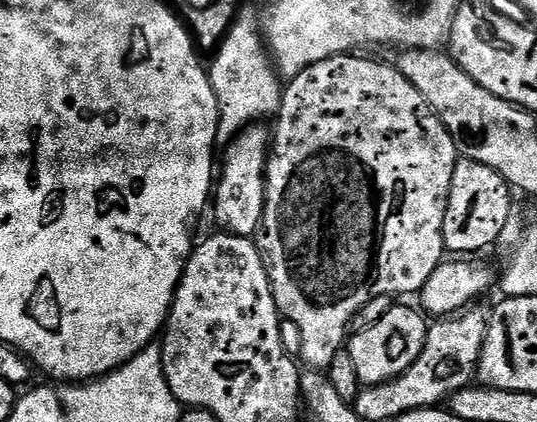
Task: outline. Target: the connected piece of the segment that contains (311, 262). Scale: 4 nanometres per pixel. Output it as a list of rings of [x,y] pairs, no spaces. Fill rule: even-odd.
[[[340,55],[321,59],[321,63],[313,63],[301,71],[301,75],[290,78],[283,90],[283,102],[278,116],[274,118],[273,140],[269,146],[267,158],[267,186],[265,187],[265,207],[263,223],[257,234],[259,254],[265,263],[265,271],[269,275],[269,283],[273,291],[275,306],[283,321],[293,323],[297,331],[301,331],[301,339],[297,343],[298,356],[303,356],[302,364],[315,371],[326,371],[329,363],[333,363],[333,355],[344,348],[349,337],[351,320],[373,299],[378,297],[398,298],[398,293],[418,294],[425,287],[429,275],[437,271],[445,257],[443,248],[443,224],[445,211],[449,203],[449,191],[453,183],[453,171],[457,154],[451,132],[441,123],[441,119],[433,111],[433,107],[405,79],[405,75],[394,64],[386,65],[383,61],[370,61],[367,55]]]

